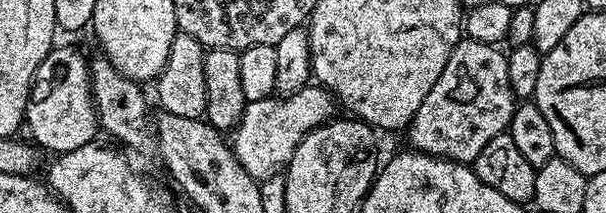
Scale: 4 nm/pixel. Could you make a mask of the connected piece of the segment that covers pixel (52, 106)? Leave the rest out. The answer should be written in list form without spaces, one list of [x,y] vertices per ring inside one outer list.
[[[57,44],[46,59],[36,68],[36,78],[32,81],[32,90],[28,96],[26,120],[34,131],[33,142],[52,155],[78,151],[78,147],[86,147],[97,140],[98,122],[96,120],[96,104],[92,101],[92,75],[89,58],[84,58],[76,49],[68,45]]]

